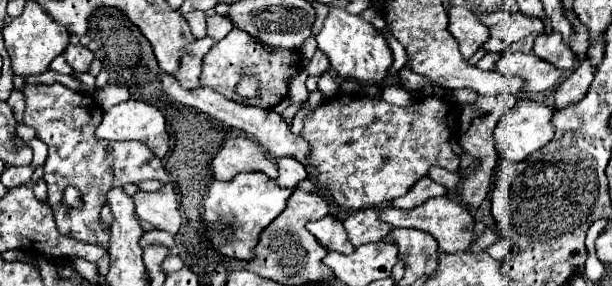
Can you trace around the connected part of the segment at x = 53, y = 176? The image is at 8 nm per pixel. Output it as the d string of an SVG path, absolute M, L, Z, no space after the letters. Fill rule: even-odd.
M60 83L54 85L26 85L22 89L26 97L24 125L36 131L36 137L48 145L48 159L44 165L44 181L48 185L48 205L54 211L56 227L62 235L78 239L82 243L94 243L108 251L110 231L100 221L100 209L106 205L106 193L114 187L138 183L144 179L156 179L168 183L168 173L160 159L152 157L148 145L140 141L100 141L94 131L102 121L102 107L90 95L80 95ZM68 185L80 191L82 207L70 209L62 195Z

